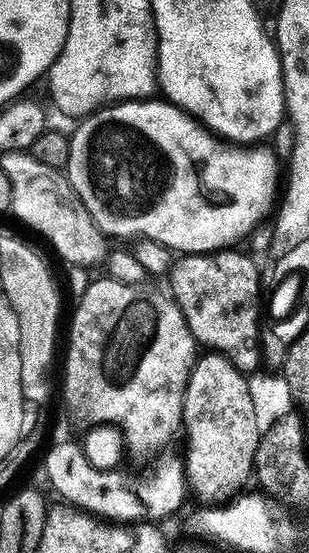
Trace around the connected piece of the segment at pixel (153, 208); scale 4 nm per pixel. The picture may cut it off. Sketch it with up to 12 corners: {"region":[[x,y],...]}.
{"region":[[174,103],[105,105],[68,184],[105,236],[231,248],[282,163]]}

